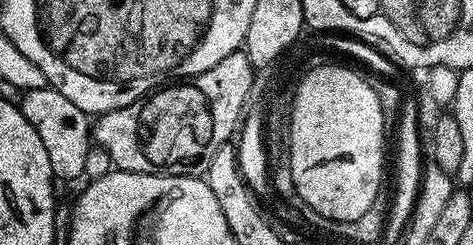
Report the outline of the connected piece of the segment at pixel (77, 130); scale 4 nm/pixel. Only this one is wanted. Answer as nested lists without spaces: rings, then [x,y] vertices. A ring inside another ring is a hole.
[[[39,86],[35,90],[24,92],[20,109],[42,139],[54,177],[58,181],[81,178],[85,173],[83,167],[91,147],[91,120],[88,113],[48,86]]]

